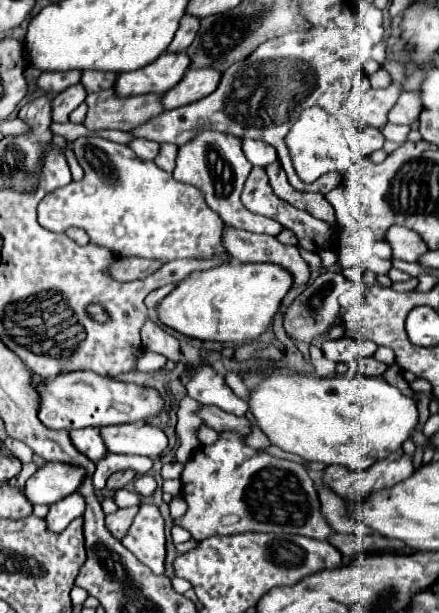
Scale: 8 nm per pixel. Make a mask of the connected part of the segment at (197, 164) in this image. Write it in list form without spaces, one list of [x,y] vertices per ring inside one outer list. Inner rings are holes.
[[[199,131],[191,143],[185,143],[179,147],[177,155],[177,165],[173,169],[173,177],[183,183],[191,183],[199,187],[205,195],[207,205],[219,213],[223,223],[233,229],[243,229],[251,233],[267,233],[267,235],[277,235],[281,231],[281,225],[273,219],[267,217],[257,217],[255,213],[247,211],[243,203],[239,201],[239,195],[243,191],[245,179],[251,171],[251,163],[243,155],[243,143],[241,139],[235,139],[235,135],[223,135],[219,131]],[[275,231],[275,233],[269,233]]]

